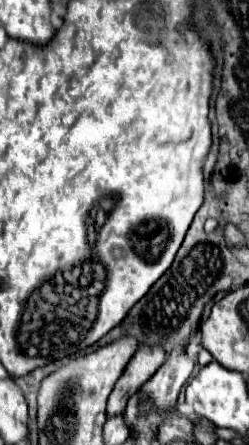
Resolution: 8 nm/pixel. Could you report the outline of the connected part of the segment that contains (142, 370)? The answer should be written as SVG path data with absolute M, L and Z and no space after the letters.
M160 346L138 348L108 398L108 416L122 414L128 398L136 394L140 386L154 376L154 372L158 370L158 366L162 366L162 362L164 362L164 352Z

